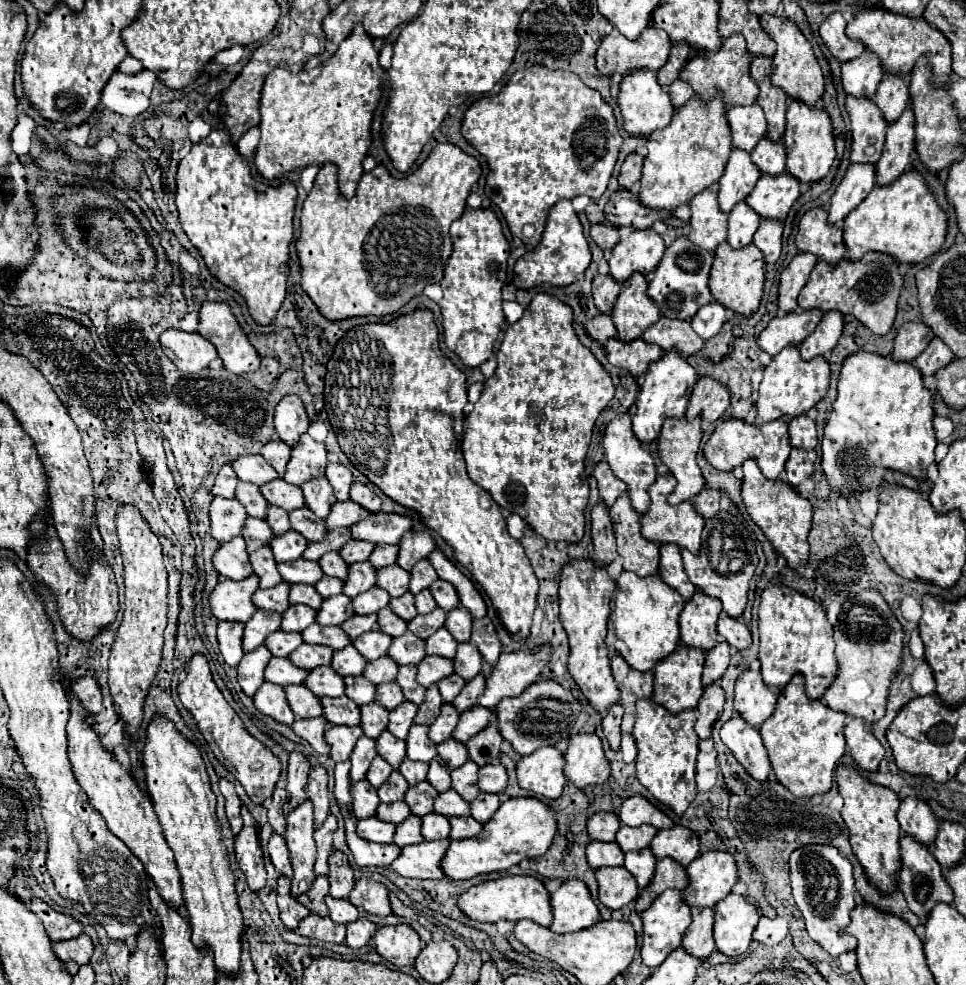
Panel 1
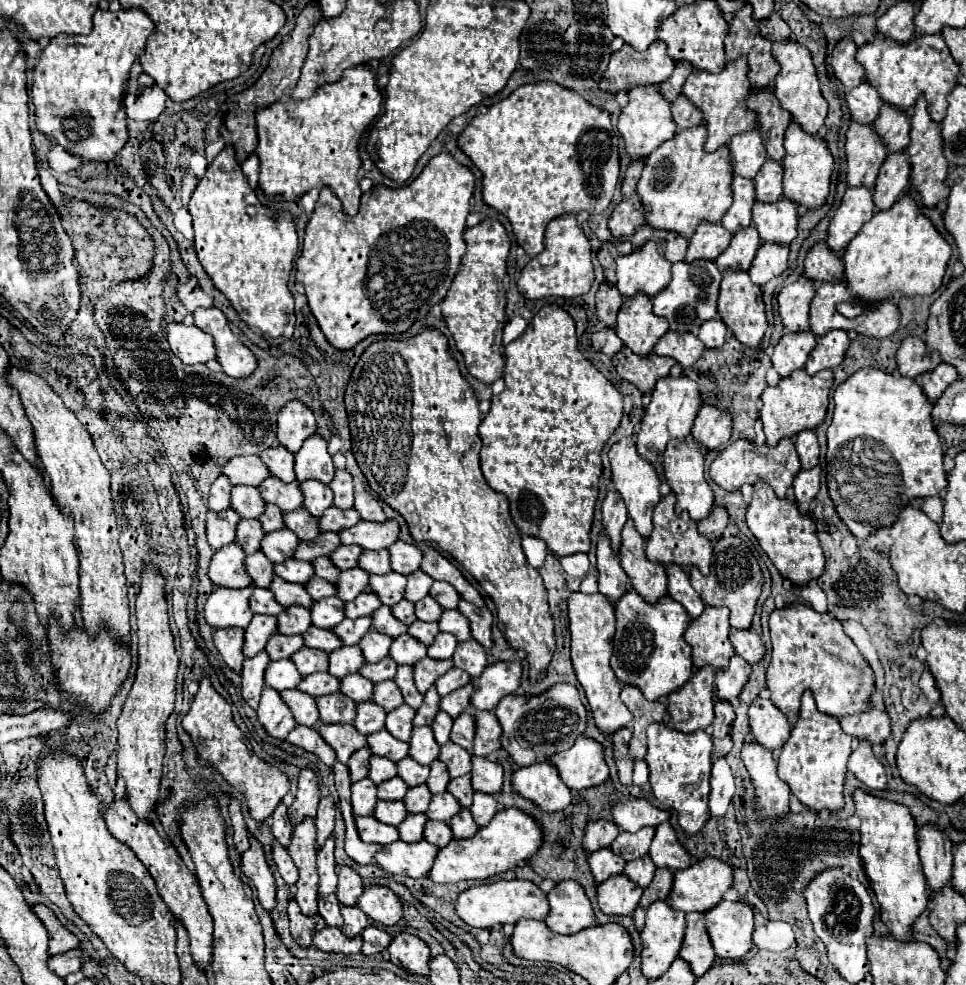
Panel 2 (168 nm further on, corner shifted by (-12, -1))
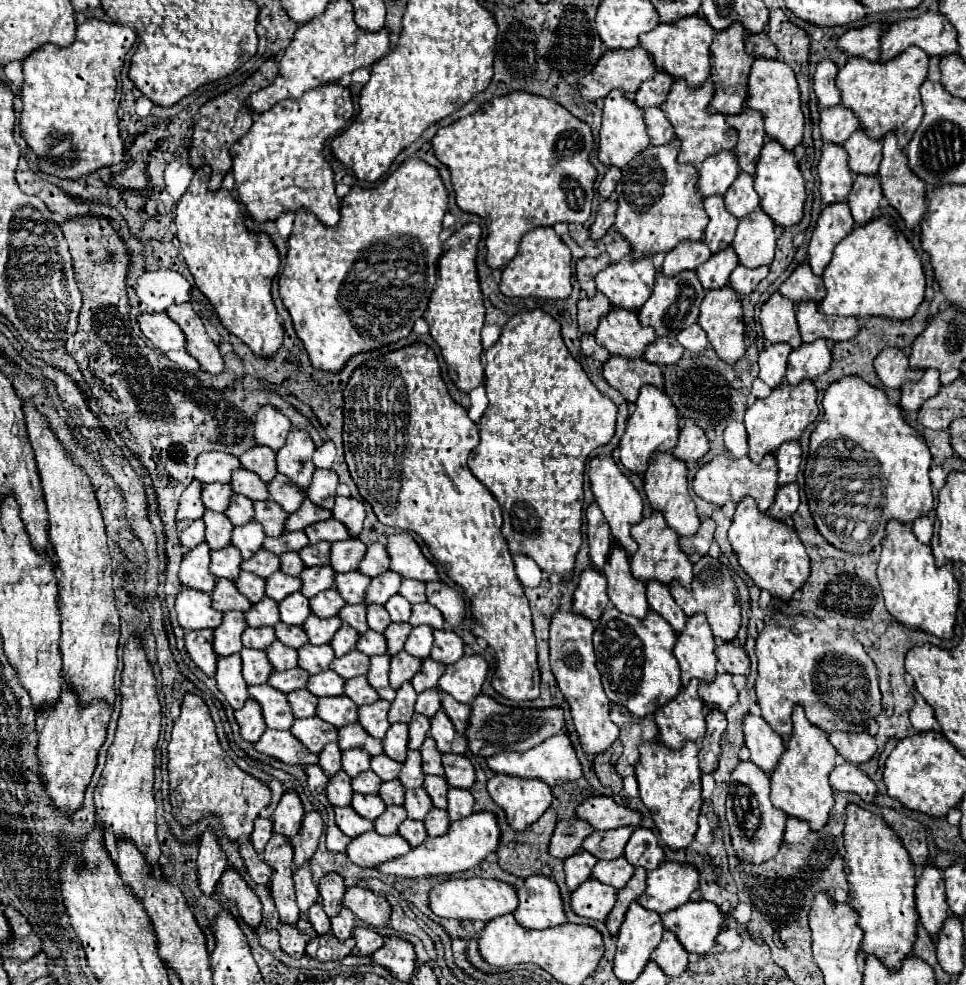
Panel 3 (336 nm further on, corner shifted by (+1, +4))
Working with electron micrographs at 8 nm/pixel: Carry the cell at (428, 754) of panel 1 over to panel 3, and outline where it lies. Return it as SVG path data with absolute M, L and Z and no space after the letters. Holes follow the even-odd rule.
M395 723L389 727L387 735L383 737L383 753L399 763L403 763L407 755L407 741L409 741L409 731L405 723Z

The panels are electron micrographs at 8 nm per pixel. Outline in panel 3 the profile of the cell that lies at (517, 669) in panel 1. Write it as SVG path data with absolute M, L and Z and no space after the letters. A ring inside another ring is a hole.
M465 655L459 663L447 665L439 679L439 689L455 697L459 703L471 703L481 693L487 677L487 661L481 655Z

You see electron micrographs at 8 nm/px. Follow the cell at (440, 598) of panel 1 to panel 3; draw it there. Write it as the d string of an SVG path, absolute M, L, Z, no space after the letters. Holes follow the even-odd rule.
M403 579L399 587L399 595L405 597L409 603L423 603L425 599L425 583L417 579Z

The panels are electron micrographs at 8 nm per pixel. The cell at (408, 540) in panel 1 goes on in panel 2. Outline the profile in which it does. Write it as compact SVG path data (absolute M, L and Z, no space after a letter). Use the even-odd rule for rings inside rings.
M398 540L396 544L392 544L390 548L390 562L392 562L392 570L400 572L400 574L412 574L414 570L420 568L420 560L422 560L422 550L416 544L408 544Z

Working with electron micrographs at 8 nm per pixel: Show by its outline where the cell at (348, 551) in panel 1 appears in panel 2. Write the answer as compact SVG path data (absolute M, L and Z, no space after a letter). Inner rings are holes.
M340 546L336 552L330 554L330 560L340 570L348 570L348 568L358 566L360 552L364 552L364 548L360 548L360 546Z

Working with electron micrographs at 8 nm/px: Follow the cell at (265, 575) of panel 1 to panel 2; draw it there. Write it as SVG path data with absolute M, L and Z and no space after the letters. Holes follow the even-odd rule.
M260 550L246 558L246 570L258 588L268 588L274 580L274 564Z

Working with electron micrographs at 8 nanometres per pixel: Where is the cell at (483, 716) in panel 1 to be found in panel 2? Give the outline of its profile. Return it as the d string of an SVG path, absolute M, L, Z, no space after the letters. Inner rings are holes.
M470 712L460 714L460 716L454 720L450 740L470 752L470 750L472 750L472 740L474 740L474 736L476 736L476 720L472 720L472 714L470 714Z

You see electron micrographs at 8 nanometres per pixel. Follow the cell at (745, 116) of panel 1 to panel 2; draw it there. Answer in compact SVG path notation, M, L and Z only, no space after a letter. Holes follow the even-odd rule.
M760 126L736 134L728 142L728 146L734 160L734 174L744 178L754 178L766 160L766 148L764 148L764 138L760 138Z

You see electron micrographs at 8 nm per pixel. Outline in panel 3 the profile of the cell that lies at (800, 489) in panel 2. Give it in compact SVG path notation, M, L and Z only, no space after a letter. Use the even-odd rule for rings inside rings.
M795 483L785 485L777 491L775 503L769 507L769 515L777 521L787 521L799 507L799 489Z

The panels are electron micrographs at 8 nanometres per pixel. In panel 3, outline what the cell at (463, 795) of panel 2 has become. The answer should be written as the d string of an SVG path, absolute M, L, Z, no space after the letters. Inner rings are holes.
M425 775L423 787L427 791L427 795L433 801L433 807L437 809L445 809L447 807L447 783L443 777L437 775Z

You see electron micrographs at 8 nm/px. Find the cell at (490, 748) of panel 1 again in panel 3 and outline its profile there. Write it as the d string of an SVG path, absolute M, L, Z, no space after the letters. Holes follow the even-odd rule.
M441 691L441 707L447 713L447 717L451 719L451 723L455 725L455 729L459 733L465 733L467 721L469 721L469 715L471 715L471 707L465 705L465 703L455 701L451 695L447 695L443 691Z

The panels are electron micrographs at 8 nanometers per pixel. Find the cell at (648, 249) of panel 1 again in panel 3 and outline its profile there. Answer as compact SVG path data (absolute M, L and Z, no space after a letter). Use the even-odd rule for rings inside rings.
M625 257L621 263L603 269L595 283L597 291L609 299L611 307L639 311L653 291L655 273L657 269L651 259L631 261L631 257Z

